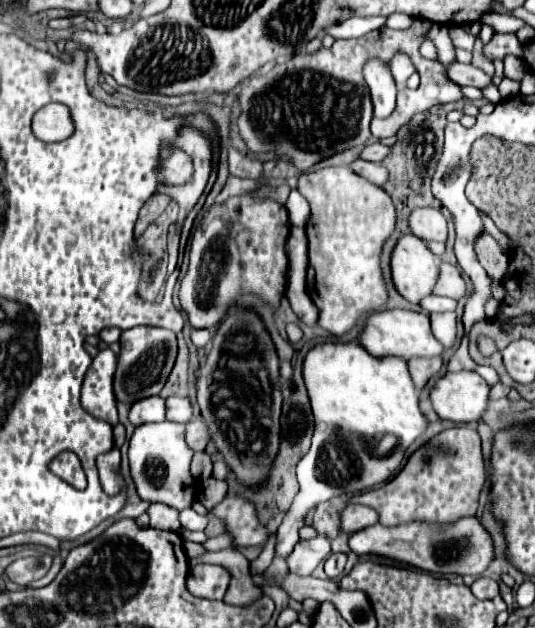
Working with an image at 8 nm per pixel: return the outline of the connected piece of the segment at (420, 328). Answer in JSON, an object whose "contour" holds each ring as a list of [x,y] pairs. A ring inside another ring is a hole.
{"contour":[[[381,309],[371,313],[359,333],[359,343],[363,345],[365,351],[369,351],[375,357],[399,355],[409,359],[409,357],[433,357],[443,353],[443,345],[431,333],[429,315],[405,309]]]}

